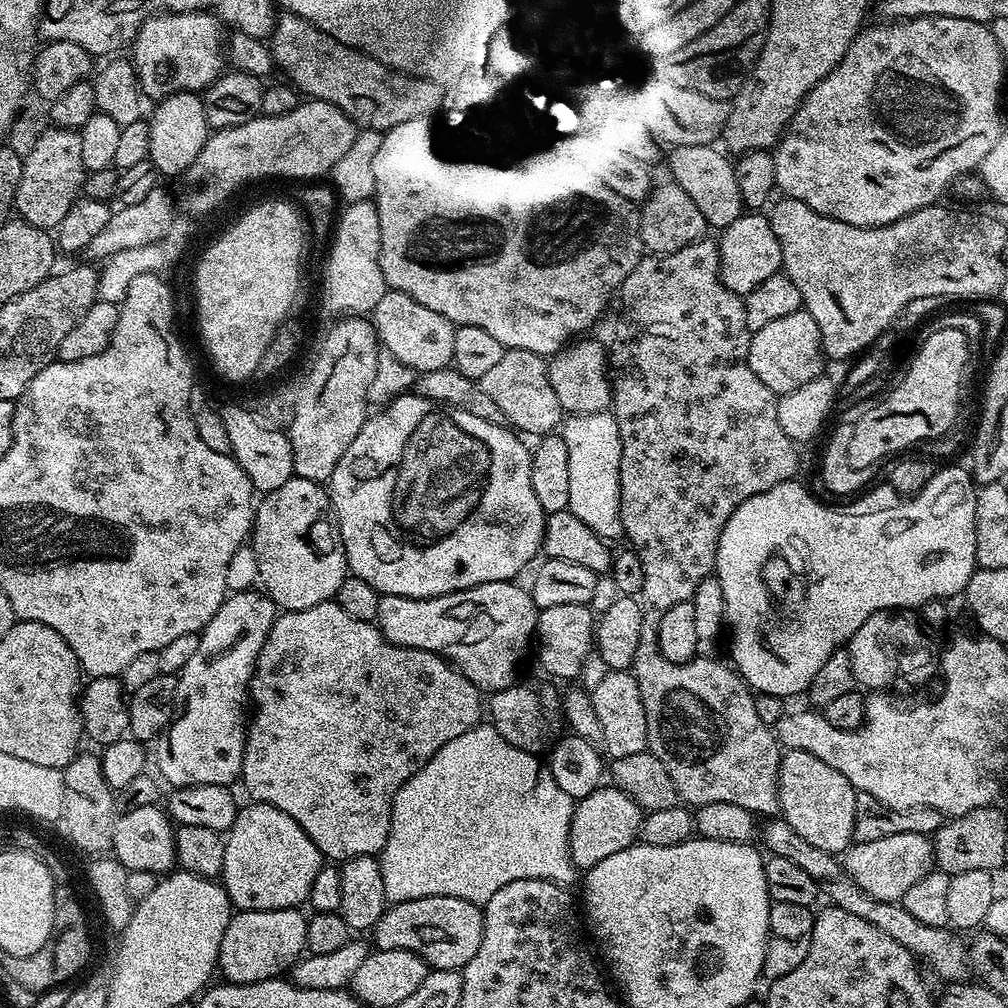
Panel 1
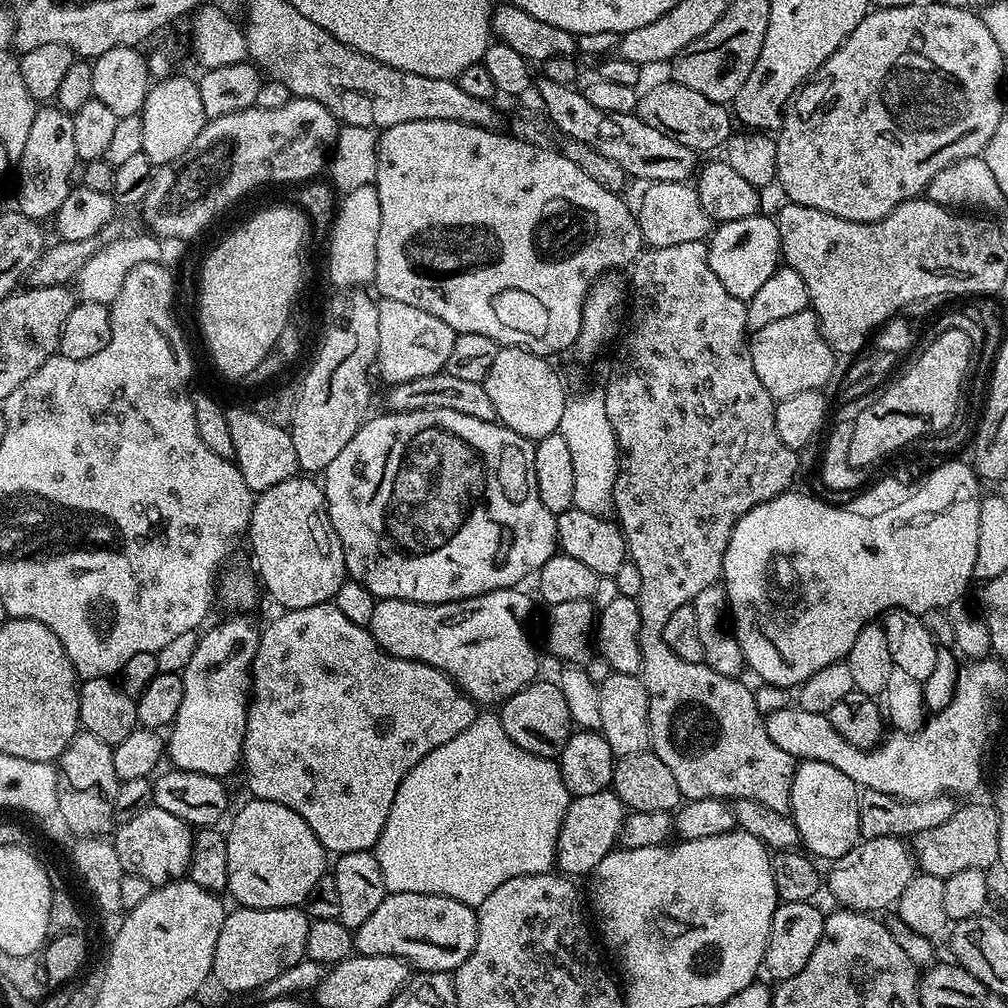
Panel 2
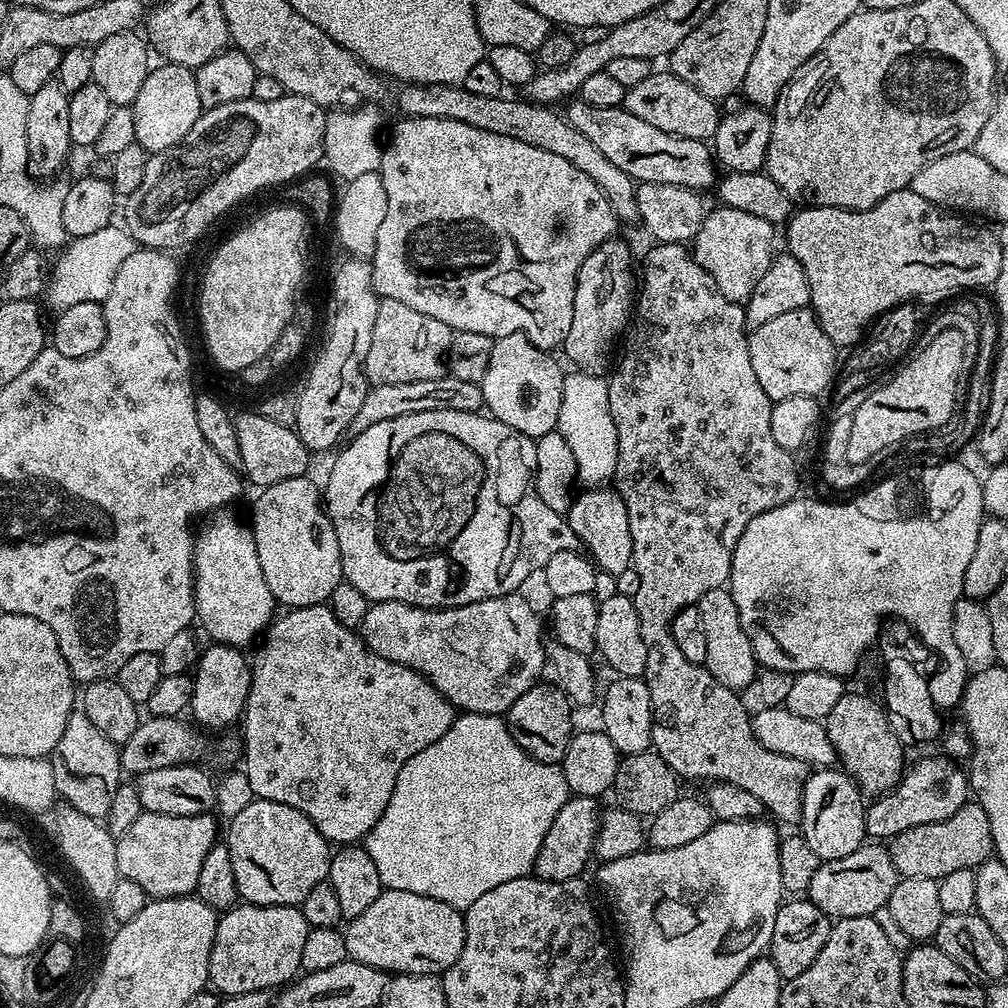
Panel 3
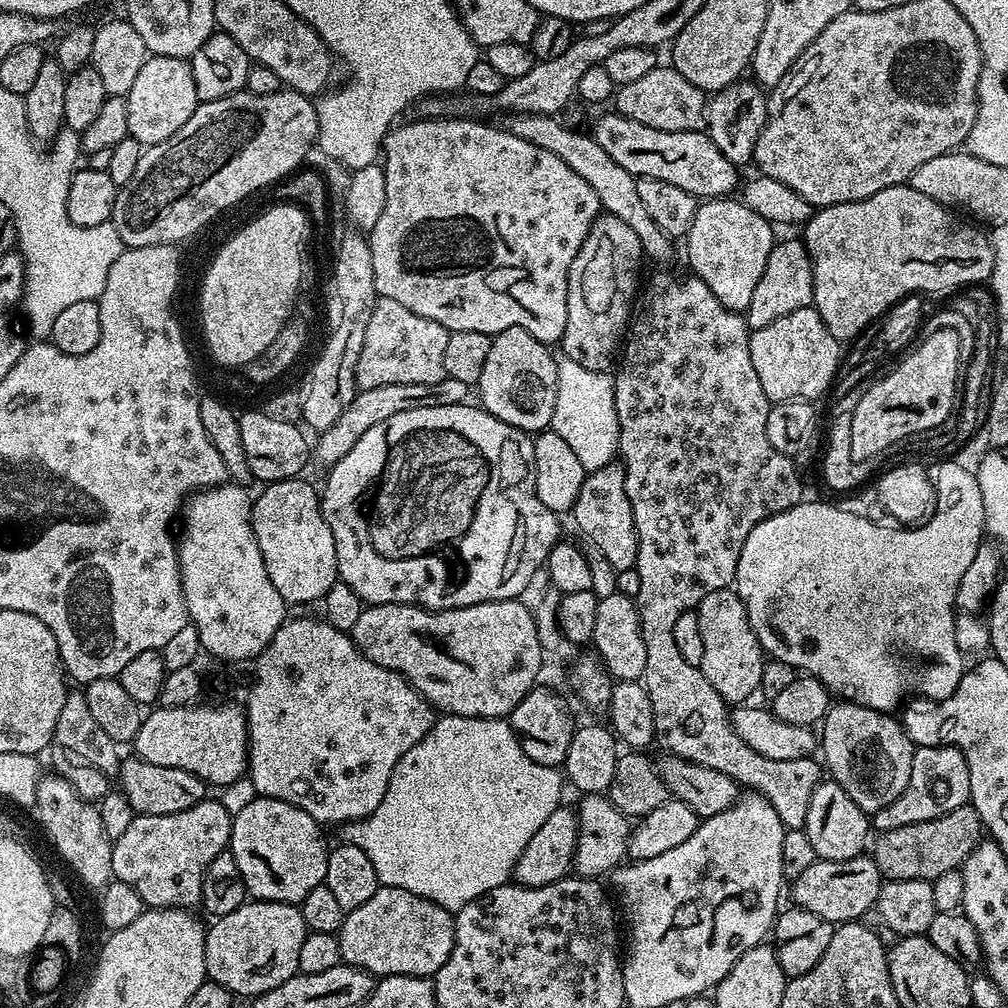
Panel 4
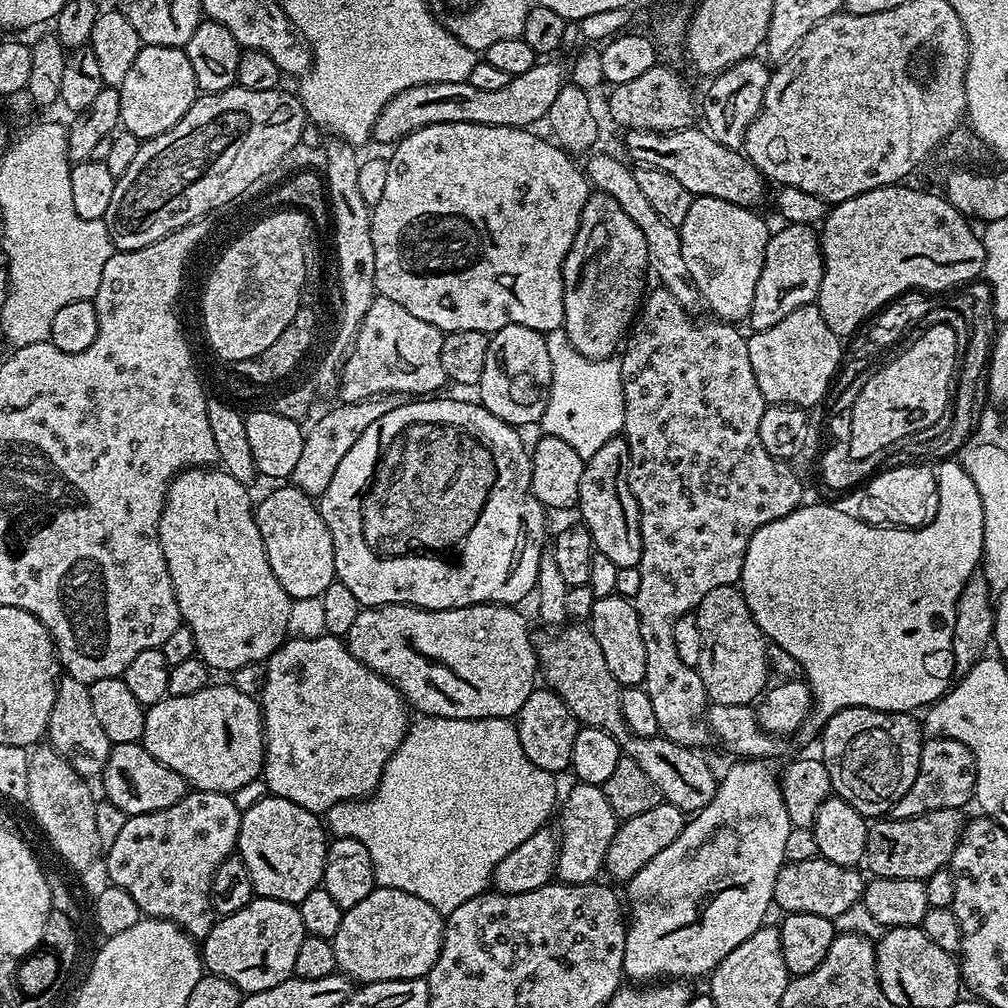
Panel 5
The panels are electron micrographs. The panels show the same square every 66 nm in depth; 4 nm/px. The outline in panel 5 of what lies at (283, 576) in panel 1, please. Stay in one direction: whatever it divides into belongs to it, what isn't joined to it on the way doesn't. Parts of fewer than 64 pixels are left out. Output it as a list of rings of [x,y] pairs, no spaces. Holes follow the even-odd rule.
[[[276,486],[264,501],[254,508],[258,534],[266,546],[266,558],[274,578],[282,582],[282,590],[293,601],[315,601],[336,579],[334,542],[322,518],[317,501],[295,486]],[[288,487],[288,488],[284,488]]]

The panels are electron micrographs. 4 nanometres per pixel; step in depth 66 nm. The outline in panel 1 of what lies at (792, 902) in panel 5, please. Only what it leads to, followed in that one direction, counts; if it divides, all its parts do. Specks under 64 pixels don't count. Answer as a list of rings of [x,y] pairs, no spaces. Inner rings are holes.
[[[892,834],[877,841],[853,843],[843,853],[844,871],[864,893],[878,901],[899,903],[914,883],[933,869],[935,856],[928,836],[914,834]]]

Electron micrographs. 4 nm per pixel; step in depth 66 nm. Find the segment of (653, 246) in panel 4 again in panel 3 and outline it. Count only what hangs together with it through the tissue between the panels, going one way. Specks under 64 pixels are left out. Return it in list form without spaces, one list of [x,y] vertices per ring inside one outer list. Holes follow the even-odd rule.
[[[401,83],[393,94],[392,100],[401,113],[401,117],[417,116],[418,118],[446,118],[466,122],[466,126],[474,126],[478,130],[490,130],[490,134],[502,134],[502,138],[514,138],[514,142],[526,142],[526,146],[538,146],[538,150],[550,150],[550,154],[558,154],[558,158],[566,158],[570,166],[578,166],[590,182],[594,182],[606,194],[610,206],[614,210],[617,221],[639,221],[638,202],[636,201],[637,181],[631,180],[626,170],[618,170],[610,158],[598,151],[598,146],[584,137],[579,130],[569,124],[563,115],[556,113],[555,107],[538,104],[527,98],[507,100],[501,94],[494,98],[482,98],[482,94],[470,94],[463,86],[454,84],[410,84]]]

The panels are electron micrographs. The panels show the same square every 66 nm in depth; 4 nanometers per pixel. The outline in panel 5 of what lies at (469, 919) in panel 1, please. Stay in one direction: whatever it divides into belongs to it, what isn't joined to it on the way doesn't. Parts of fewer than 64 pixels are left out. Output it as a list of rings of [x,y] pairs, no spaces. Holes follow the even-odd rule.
[[[377,886],[358,906],[344,909],[342,926],[331,938],[337,969],[361,985],[427,977],[442,950],[444,922],[445,917],[430,902],[402,890]]]

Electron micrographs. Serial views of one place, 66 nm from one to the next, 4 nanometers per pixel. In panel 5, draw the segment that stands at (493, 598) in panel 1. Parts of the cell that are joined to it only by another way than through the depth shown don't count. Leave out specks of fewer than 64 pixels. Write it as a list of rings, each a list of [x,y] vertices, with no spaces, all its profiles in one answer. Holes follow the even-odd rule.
[[[382,604],[361,607],[354,626],[350,626],[346,637],[349,650],[363,662],[371,672],[385,676],[398,689],[405,701],[416,708],[425,717],[441,716],[455,720],[502,720],[515,717],[522,710],[522,702],[530,698],[533,688],[538,684],[538,648],[532,645],[532,636],[528,633],[528,620],[520,613],[521,609],[506,604],[471,604],[465,608],[413,608],[410,604]]]

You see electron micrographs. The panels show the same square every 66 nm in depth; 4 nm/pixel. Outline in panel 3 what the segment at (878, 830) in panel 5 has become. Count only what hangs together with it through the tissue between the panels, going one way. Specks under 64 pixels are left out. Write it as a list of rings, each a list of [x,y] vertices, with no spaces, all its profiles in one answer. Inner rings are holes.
[[[969,802],[942,822],[902,830],[902,834],[892,837],[886,849],[901,877],[930,878],[938,882],[953,870],[975,870],[993,855],[990,818],[980,804]]]

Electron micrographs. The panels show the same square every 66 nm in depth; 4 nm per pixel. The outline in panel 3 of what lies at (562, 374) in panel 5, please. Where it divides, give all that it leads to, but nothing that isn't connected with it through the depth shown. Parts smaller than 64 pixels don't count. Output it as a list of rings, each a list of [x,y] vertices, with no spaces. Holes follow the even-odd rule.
[[[573,371],[564,377],[562,410],[556,423],[562,438],[566,438],[574,453],[576,478],[584,486],[604,486],[616,475],[618,462],[618,434],[614,418],[610,418],[608,381],[604,376],[588,376],[582,371]]]

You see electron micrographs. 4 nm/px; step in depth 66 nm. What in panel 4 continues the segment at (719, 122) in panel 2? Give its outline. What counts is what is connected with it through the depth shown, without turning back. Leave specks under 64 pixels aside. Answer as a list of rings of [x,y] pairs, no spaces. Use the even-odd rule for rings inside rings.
[[[658,66],[643,78],[619,85],[614,92],[614,108],[621,116],[642,122],[642,126],[654,126],[654,130],[702,132],[706,128],[706,93],[694,82],[686,82],[671,66]]]

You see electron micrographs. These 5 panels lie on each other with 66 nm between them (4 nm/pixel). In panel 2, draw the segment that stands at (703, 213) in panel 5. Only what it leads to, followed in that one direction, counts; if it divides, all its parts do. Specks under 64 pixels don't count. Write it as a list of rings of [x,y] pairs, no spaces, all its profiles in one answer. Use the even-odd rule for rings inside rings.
[[[764,215],[717,223],[706,240],[710,270],[714,270],[718,282],[722,282],[722,286],[726,286],[734,298],[745,302],[752,300],[754,294],[762,290],[766,278],[770,278],[770,274],[774,274],[782,264],[778,226],[771,215]]]

